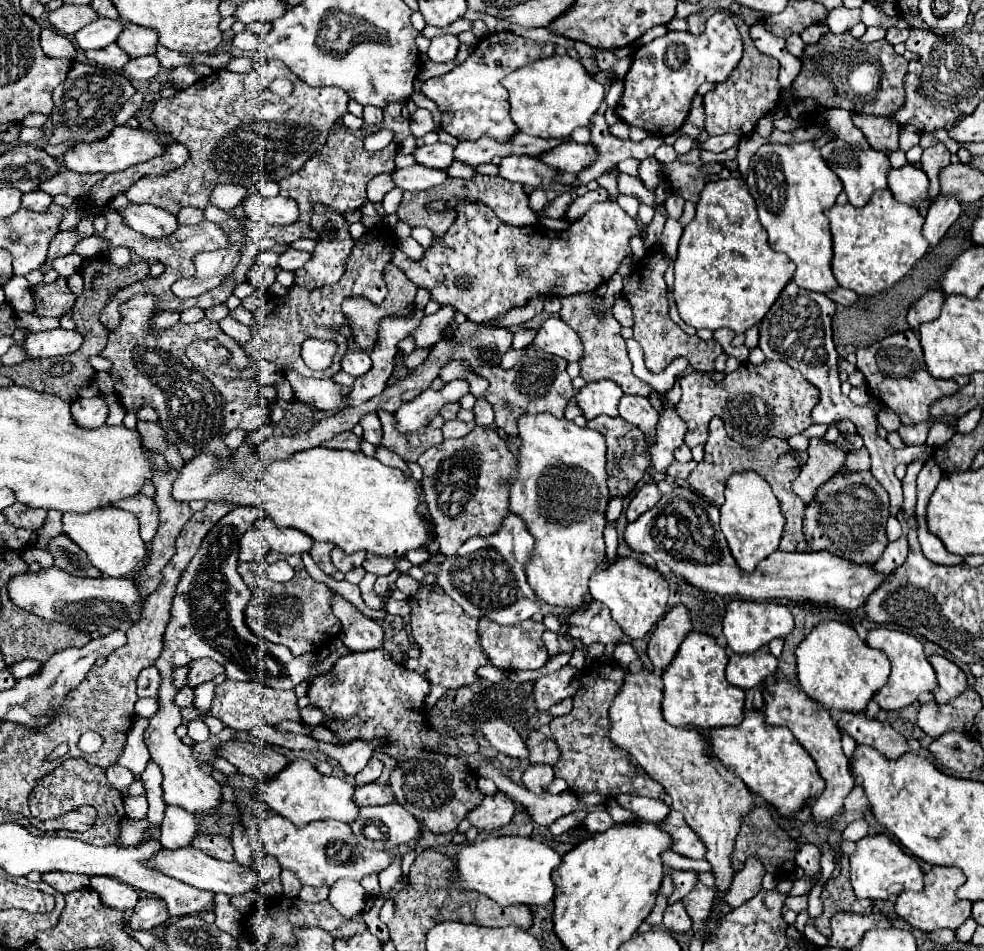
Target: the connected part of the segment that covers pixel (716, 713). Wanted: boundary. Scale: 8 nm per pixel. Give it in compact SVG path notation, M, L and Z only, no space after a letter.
M688 633L688 639L680 645L676 659L668 671L662 673L664 681L664 719L674 727L696 727L710 731L714 727L740 725L744 719L744 691L734 687L724 677L728 657L724 649L710 637L700 633Z

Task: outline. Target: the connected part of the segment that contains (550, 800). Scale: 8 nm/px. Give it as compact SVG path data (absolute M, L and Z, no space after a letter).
M490 763L482 765L480 767L480 777L488 777L496 783L496 787L500 791L504 791L508 797L512 797L516 803L520 803L528 813L530 817L542 825L542 827L548 827L552 825L558 817L562 815L568 815L572 811L584 811L586 807L580 803L580 799L566 791L566 793L560 793L560 795L548 795L548 793L542 793L542 795L536 795L532 791L528 791L526 787L522 785L516 785L512 779L504 777L498 769L494 769Z

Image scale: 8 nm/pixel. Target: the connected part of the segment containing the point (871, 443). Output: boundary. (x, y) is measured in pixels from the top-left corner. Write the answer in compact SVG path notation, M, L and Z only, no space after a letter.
M788 283L780 297L774 301L772 309L764 315L760 321L760 339L758 347L764 351L766 359L770 361L784 361L786 365L794 367L800 371L812 385L820 389L820 403L812 411L814 423L834 423L834 421L852 421L856 425L856 431L864 439L864 445L872 457L872 467L870 473L878 479L878 483L888 491L890 495L890 515L896 515L902 507L902 485L900 479L894 475L894 467L900 463L912 463L914 459L930 459L932 457L932 447L928 445L916 445L908 447L908 453L896 451L892 445L888 445L887 440L883 440L877 432L878 411L880 403L878 401L868 401L866 405L858 407L854 405L842 391L838 383L838 353L832 343L832 315L834 315L836 303L832 303L826 295L814 293L814 291L804 291L796 283Z

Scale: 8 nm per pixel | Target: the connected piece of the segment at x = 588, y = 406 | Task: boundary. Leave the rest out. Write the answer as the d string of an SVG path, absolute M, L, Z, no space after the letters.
M610 379L594 381L576 393L576 405L582 409L586 419L594 419L602 413L608 417L616 417L618 401L622 395L624 393L620 391L620 387Z

